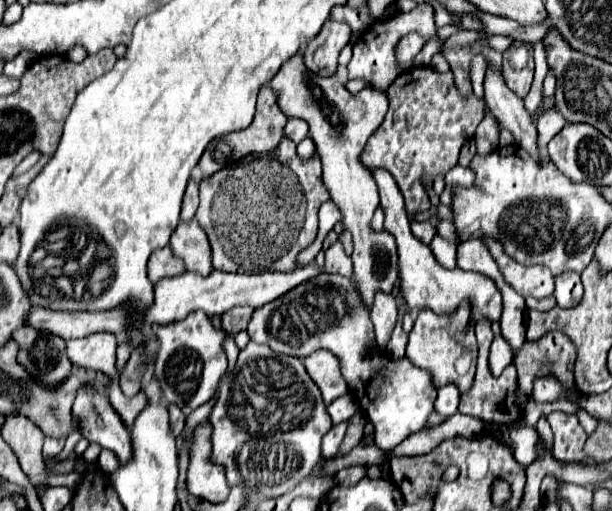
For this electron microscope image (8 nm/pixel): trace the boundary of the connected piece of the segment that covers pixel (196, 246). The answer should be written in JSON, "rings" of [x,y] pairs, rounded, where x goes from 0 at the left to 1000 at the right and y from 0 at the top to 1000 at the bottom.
{"rings":[[[322,429],[296,432],[279,460],[279,487],[286,503],[299,507],[306,526],[325,538],[342,538],[348,530],[345,519],[345,479],[338,456],[328,448]]]}

